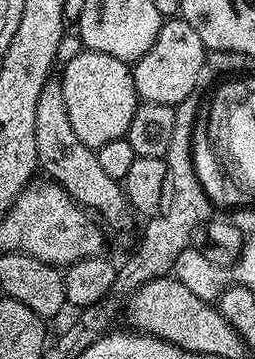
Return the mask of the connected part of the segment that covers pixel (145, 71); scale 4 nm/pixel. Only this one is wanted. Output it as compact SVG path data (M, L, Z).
M167 18L158 30L152 49L148 49L148 53L144 53L144 57L140 57L133 64L134 88L138 90L139 100L175 108L196 91L202 66L206 63L206 55L208 56L208 48L200 41L200 33L196 33L196 29L192 29L186 19Z

